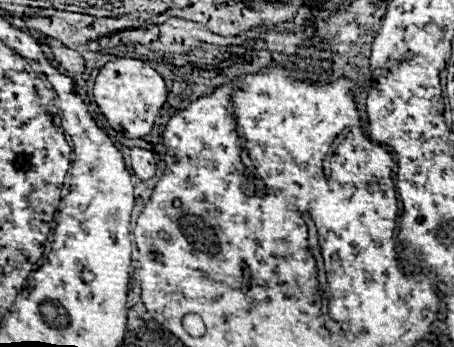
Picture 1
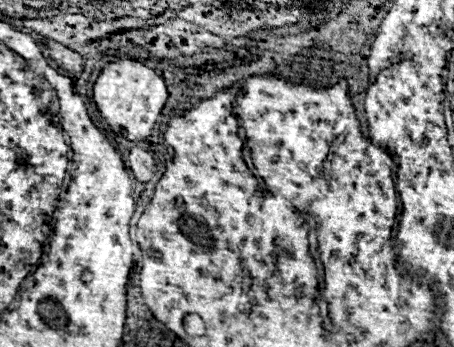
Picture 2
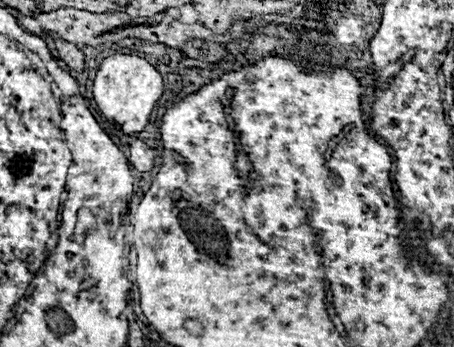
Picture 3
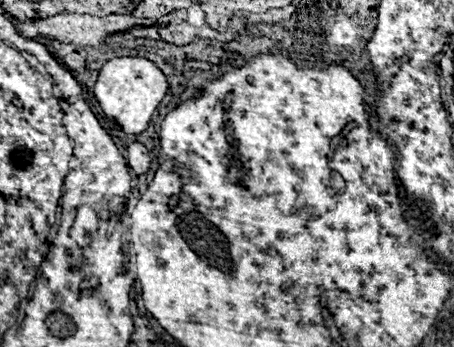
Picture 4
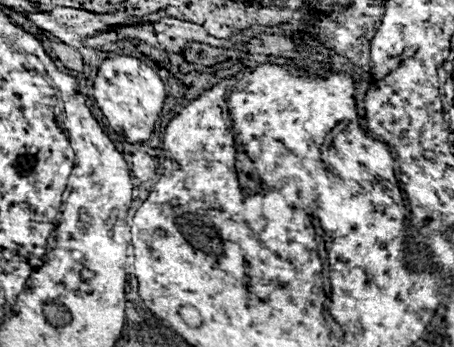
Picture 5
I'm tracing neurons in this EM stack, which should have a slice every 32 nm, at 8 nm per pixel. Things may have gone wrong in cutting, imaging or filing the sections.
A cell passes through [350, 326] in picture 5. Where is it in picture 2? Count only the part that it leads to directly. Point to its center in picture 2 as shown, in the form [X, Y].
[213, 242]

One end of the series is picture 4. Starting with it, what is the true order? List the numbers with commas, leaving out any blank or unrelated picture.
4, 3, 5, 1, 2

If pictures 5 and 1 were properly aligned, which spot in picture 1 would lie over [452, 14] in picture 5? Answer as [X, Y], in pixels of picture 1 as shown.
[453, 17]

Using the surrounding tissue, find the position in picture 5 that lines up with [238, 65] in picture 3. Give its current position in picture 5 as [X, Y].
[234, 69]

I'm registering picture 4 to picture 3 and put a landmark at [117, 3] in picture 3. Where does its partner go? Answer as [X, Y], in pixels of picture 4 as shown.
[123, 7]

